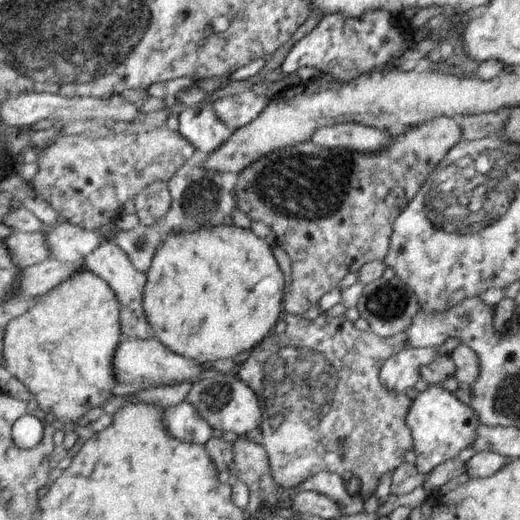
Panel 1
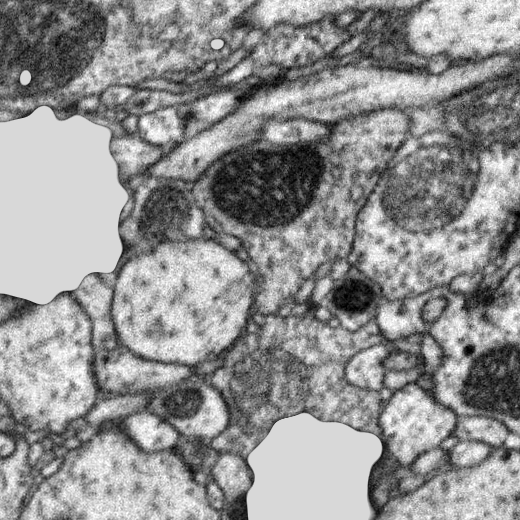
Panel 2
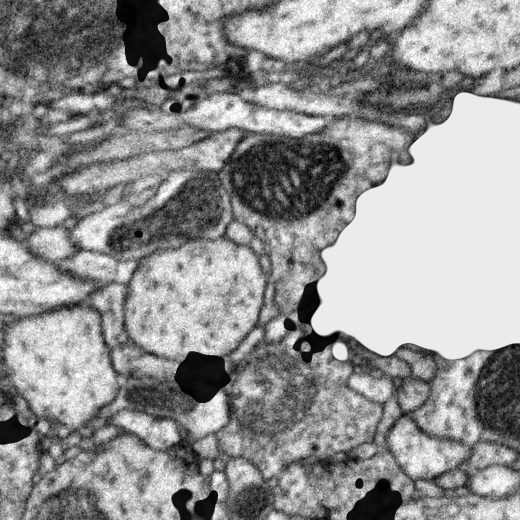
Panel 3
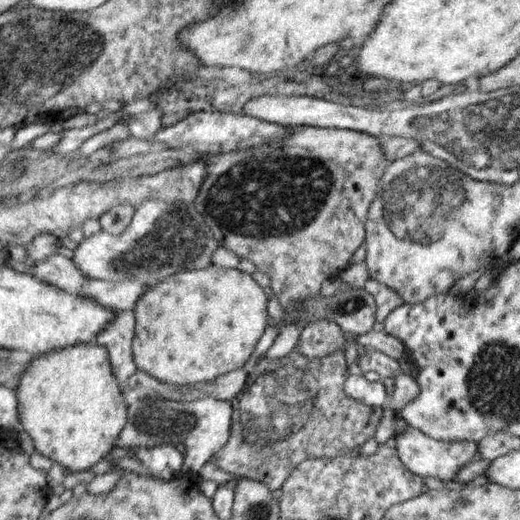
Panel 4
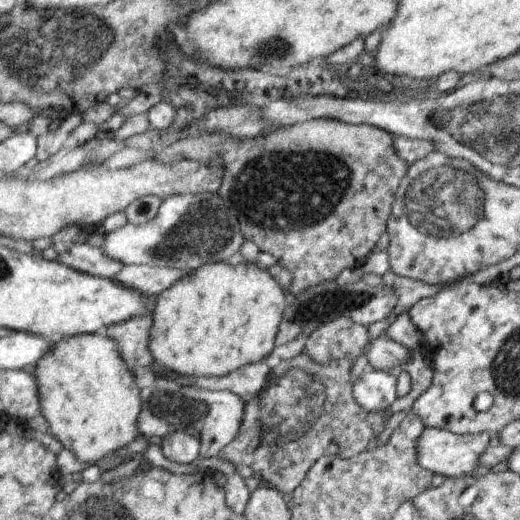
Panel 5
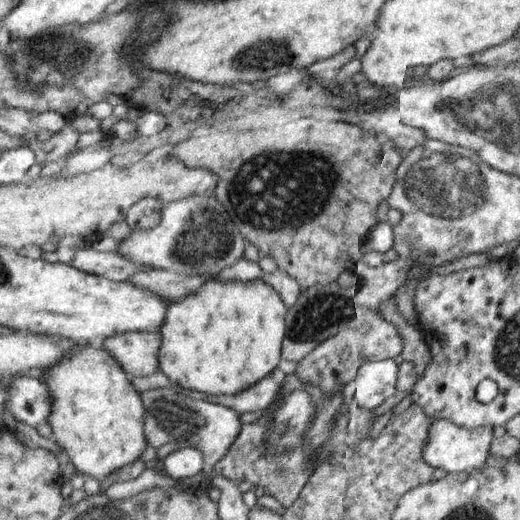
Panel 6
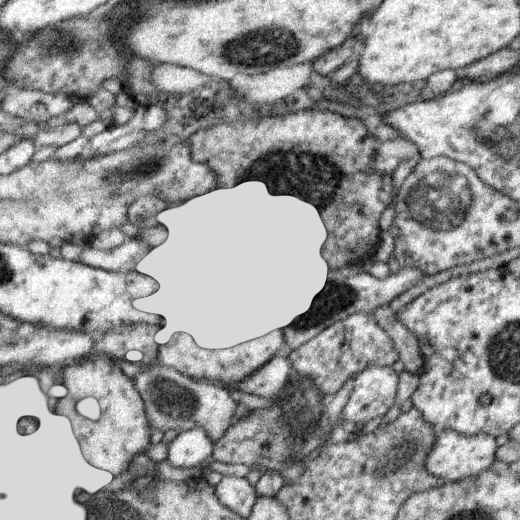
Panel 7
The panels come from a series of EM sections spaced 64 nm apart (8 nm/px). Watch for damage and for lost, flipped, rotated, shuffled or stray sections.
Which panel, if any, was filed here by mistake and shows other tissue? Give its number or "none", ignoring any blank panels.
none

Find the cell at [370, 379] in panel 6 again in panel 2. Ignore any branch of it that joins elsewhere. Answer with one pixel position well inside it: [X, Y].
[367, 371]

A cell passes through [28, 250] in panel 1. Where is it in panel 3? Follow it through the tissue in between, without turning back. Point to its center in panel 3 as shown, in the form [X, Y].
[52, 244]

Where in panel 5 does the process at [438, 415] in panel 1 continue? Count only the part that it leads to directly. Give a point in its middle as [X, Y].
[442, 452]

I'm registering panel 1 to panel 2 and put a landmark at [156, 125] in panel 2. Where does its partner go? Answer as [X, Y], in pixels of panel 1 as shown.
[198, 118]

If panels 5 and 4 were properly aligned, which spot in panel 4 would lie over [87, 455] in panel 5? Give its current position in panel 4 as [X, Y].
[75, 470]

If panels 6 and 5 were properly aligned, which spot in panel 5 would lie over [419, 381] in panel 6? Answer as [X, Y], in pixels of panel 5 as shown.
[417, 390]

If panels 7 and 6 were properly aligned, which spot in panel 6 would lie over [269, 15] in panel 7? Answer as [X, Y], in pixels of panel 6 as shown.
[266, 22]

